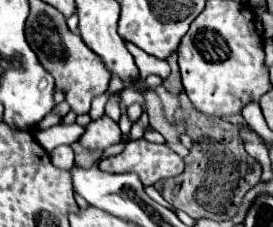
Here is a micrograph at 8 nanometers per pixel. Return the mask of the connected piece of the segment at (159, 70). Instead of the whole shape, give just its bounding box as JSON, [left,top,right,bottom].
[126,43,170,79]

